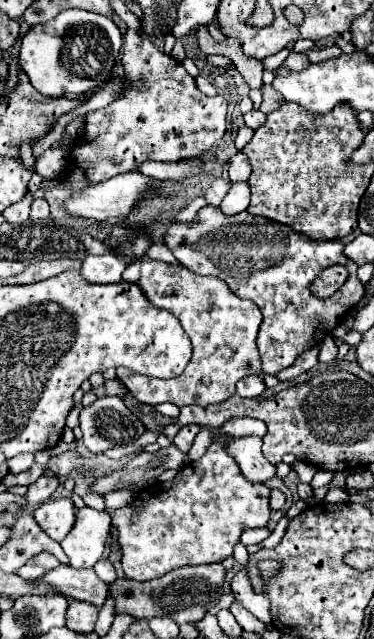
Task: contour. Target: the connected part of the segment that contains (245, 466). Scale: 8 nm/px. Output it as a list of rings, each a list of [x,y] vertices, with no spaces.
[[[214,431],[214,441],[222,441],[224,449],[228,451],[228,455],[238,463],[240,471],[244,473],[244,477],[248,477],[248,481],[254,483],[266,483],[268,479],[272,479],[276,475],[276,469],[272,463],[268,463],[260,451],[262,447],[262,439],[248,435],[248,437],[226,437],[226,435],[218,435]]]

